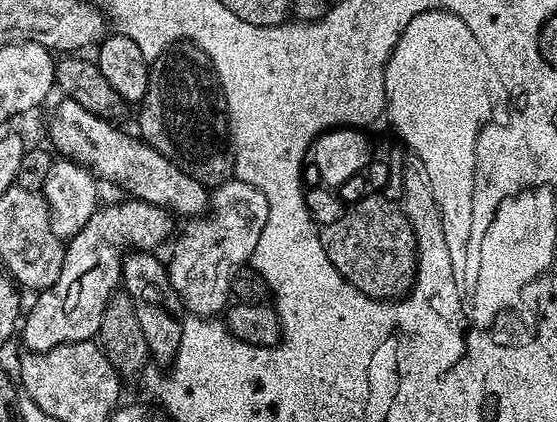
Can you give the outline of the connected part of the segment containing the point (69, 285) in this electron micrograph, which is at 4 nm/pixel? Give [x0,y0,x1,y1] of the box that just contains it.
[20,200,172,354]

